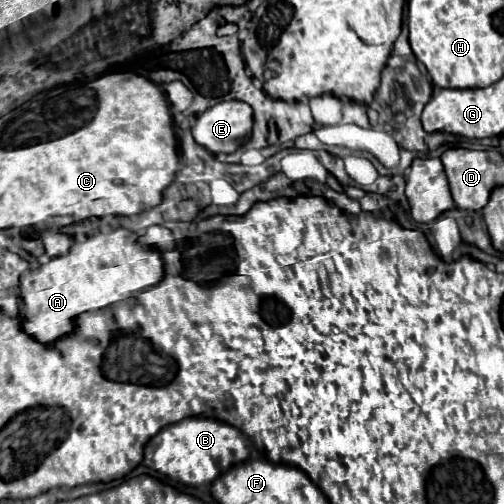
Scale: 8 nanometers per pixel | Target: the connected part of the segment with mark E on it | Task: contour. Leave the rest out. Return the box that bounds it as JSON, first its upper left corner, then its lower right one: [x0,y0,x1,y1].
[193,100,253,152]

